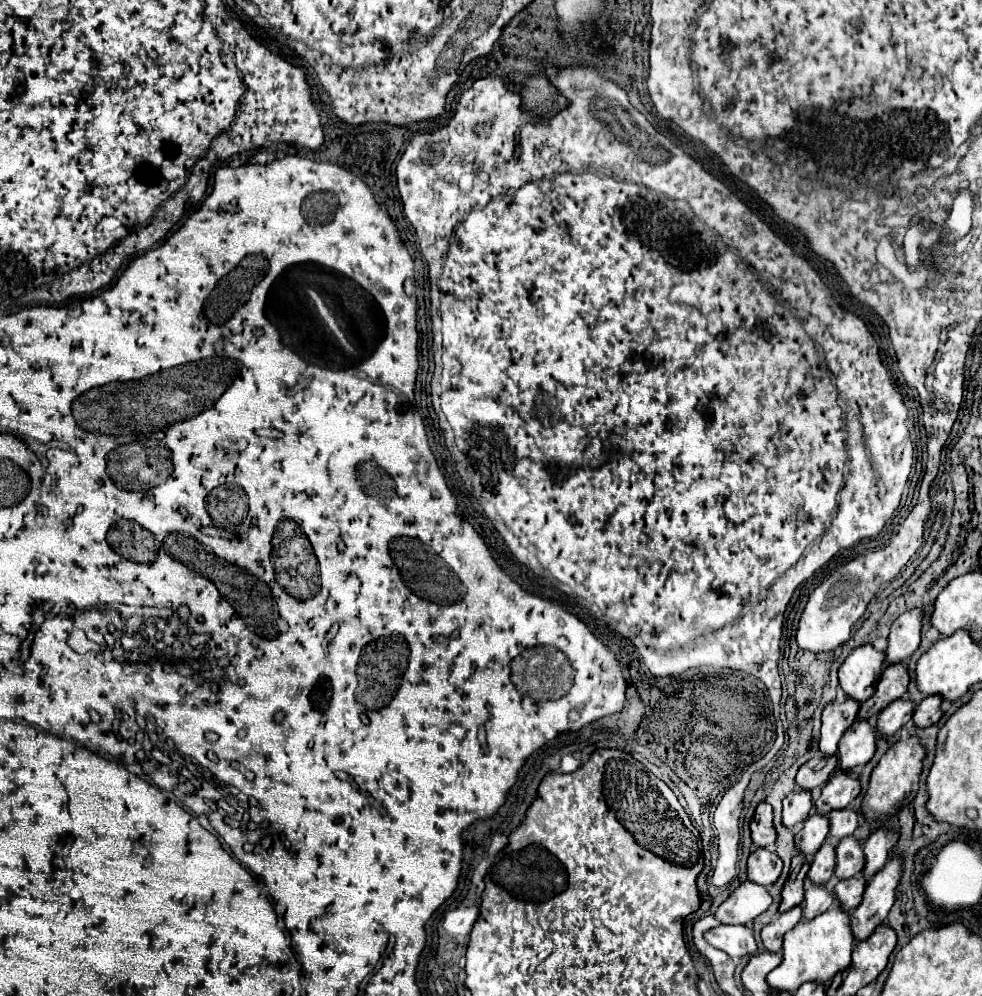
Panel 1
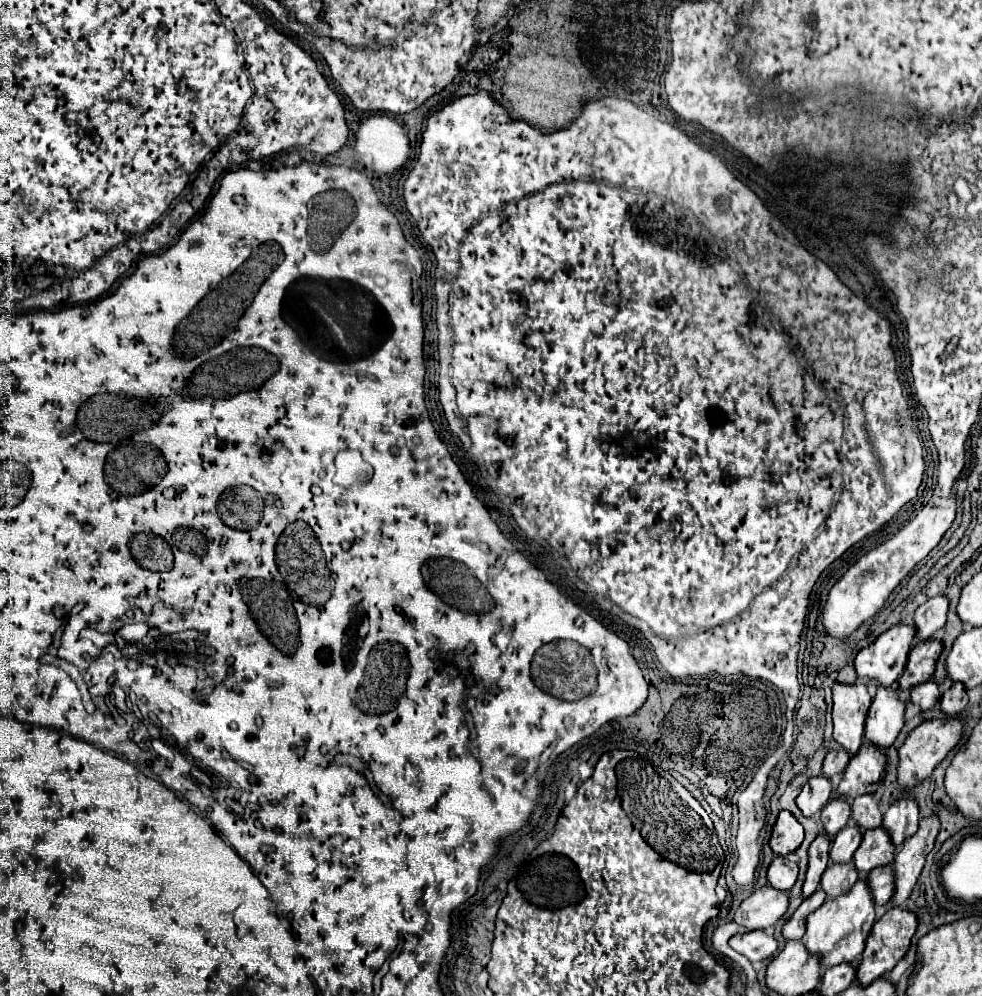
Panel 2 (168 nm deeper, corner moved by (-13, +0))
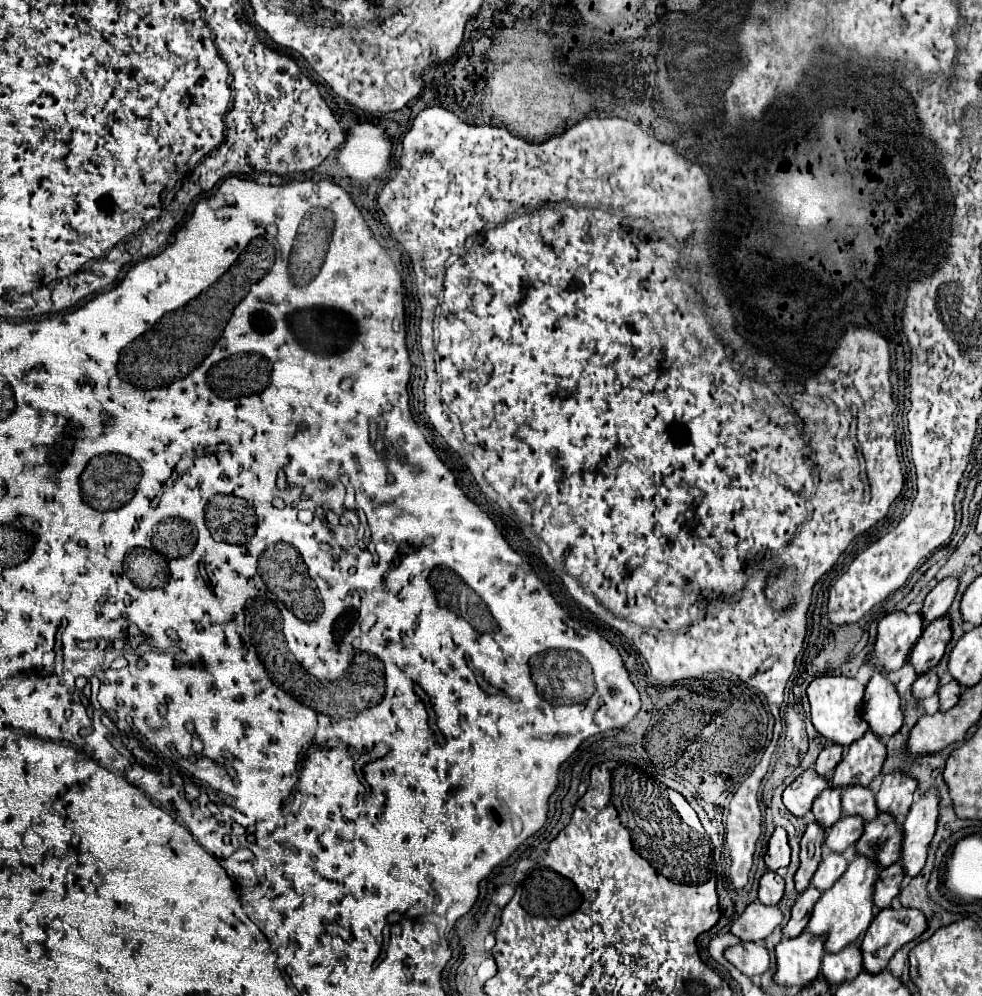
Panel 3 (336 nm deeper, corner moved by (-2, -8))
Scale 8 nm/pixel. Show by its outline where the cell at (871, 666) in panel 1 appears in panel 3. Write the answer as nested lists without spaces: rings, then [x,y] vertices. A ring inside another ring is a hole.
[[[904,611],[888,613],[878,625],[878,639],[874,645],[874,663],[878,665],[878,669],[882,669],[886,673],[898,671],[906,663],[916,641],[920,639],[922,629],[924,629],[924,617],[920,613],[912,613],[912,615],[908,615]]]

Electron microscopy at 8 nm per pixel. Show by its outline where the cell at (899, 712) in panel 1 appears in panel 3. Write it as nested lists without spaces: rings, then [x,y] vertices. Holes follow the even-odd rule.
[[[932,669],[926,671],[924,675],[920,675],[912,685],[912,693],[918,699],[926,699],[926,697],[934,695],[936,691],[938,691],[938,675]]]

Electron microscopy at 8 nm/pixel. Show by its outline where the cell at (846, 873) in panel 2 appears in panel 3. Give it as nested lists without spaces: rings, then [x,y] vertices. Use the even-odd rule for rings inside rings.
[[[828,851],[828,853],[824,855],[818,871],[816,871],[814,877],[812,877],[812,885],[814,885],[816,889],[820,889],[820,891],[830,889],[830,887],[842,877],[842,873],[846,871],[846,867],[848,867],[848,861],[846,861],[846,857],[844,857],[842,853]]]

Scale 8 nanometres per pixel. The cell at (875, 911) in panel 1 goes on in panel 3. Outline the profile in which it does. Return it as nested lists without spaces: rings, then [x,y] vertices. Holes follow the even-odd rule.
[[[926,791],[912,803],[904,819],[904,843],[902,843],[902,867],[908,877],[916,877],[926,863],[928,845],[936,831],[938,819],[938,791]]]

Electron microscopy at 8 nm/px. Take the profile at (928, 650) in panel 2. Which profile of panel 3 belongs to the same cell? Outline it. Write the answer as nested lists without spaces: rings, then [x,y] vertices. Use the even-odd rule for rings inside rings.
[[[944,615],[940,619],[934,619],[914,645],[910,653],[910,663],[914,665],[916,673],[922,675],[928,669],[932,669],[944,655],[946,645],[952,639],[952,625],[950,625],[950,615]]]

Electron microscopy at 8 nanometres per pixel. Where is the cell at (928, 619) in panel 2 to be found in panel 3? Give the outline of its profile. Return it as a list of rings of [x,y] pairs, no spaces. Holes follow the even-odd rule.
[[[946,577],[942,579],[928,595],[926,595],[926,601],[924,601],[924,607],[922,607],[922,615],[924,615],[924,621],[930,623],[942,615],[946,615],[946,611],[950,609],[952,601],[954,601],[954,595],[956,595],[956,589],[958,589],[958,579],[956,577]]]

